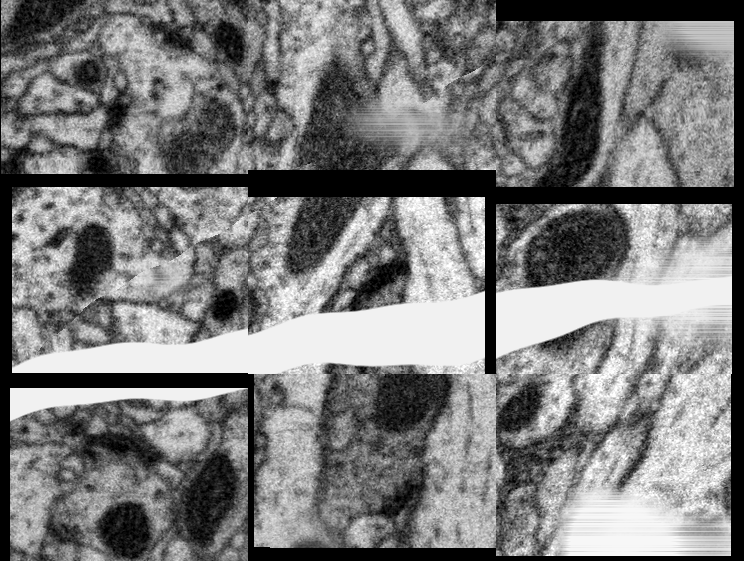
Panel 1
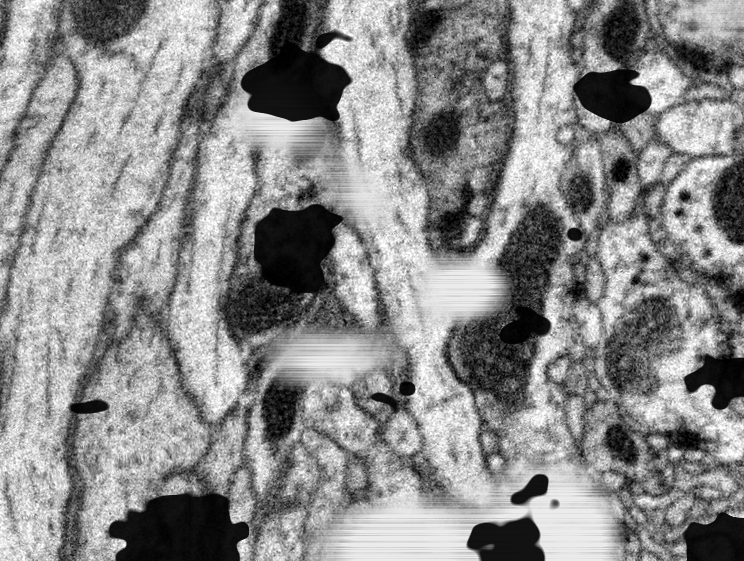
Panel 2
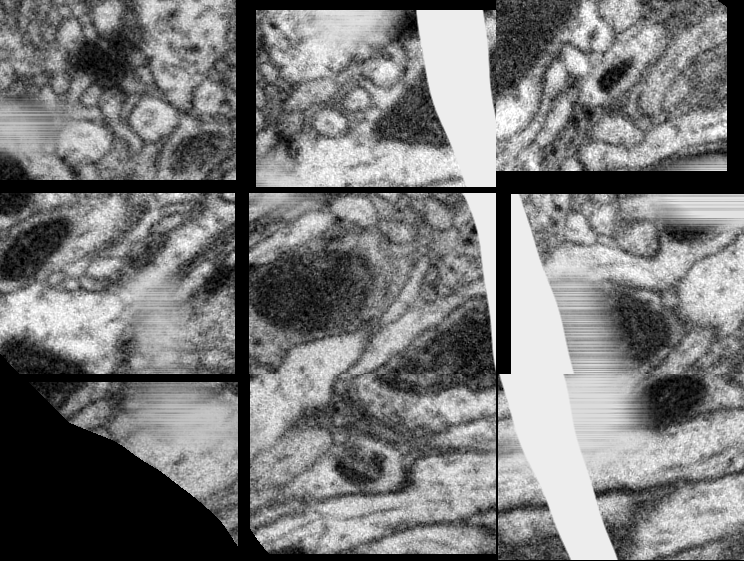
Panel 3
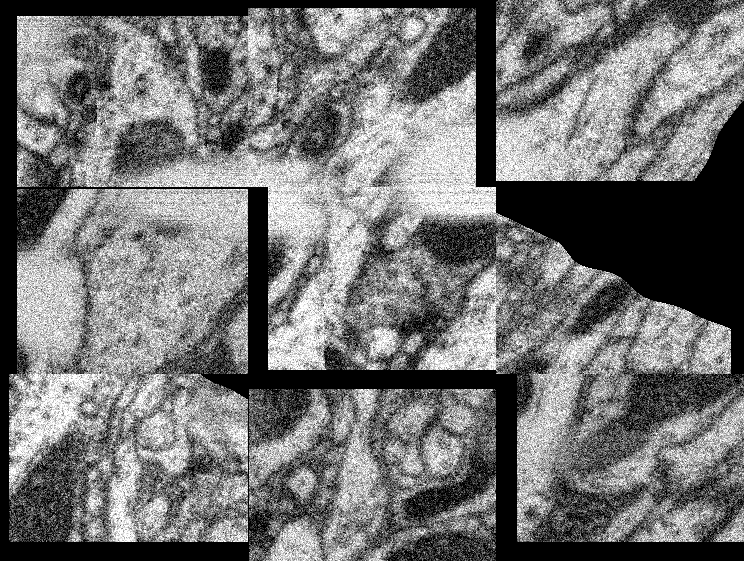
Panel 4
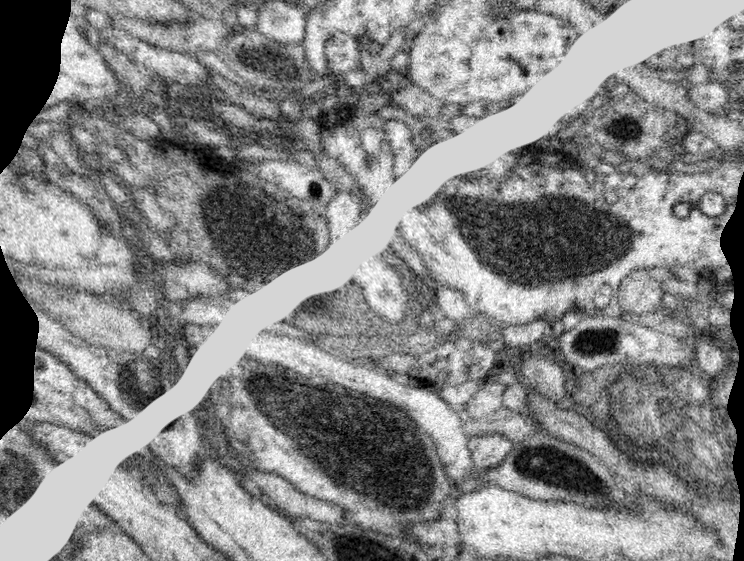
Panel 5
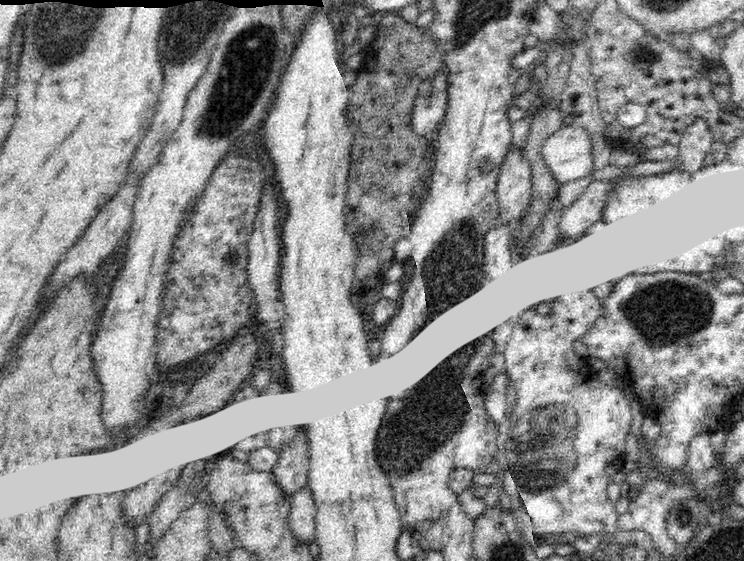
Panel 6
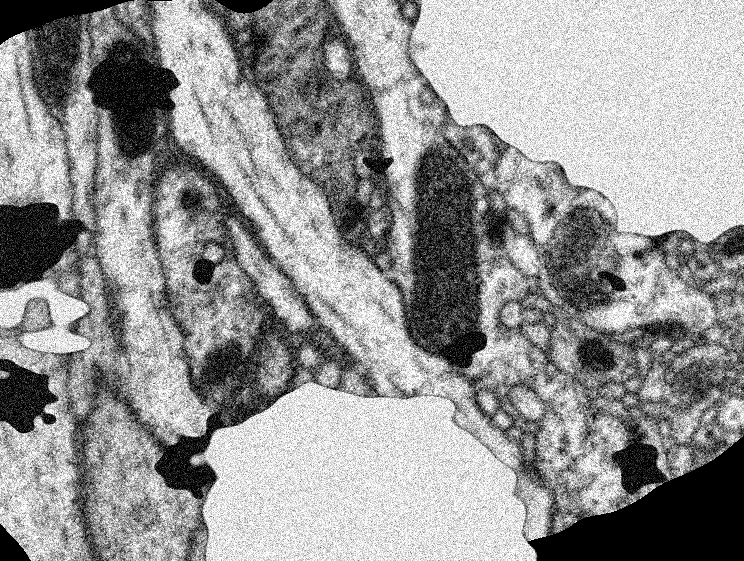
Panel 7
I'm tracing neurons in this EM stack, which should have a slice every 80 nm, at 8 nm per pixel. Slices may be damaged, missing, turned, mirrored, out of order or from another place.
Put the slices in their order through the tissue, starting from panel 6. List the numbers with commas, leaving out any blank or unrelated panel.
6, 7, 2, 1, 4, 3, 5

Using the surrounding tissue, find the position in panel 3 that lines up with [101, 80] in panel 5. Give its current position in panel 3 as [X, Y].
[114, 314]

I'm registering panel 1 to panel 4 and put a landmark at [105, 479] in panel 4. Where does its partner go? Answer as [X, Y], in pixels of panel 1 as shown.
[388, 50]

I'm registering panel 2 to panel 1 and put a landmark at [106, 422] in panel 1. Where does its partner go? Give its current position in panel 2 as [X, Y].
[735, 83]

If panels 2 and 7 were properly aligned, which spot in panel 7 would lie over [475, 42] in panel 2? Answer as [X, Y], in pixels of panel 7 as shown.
[308, 44]

